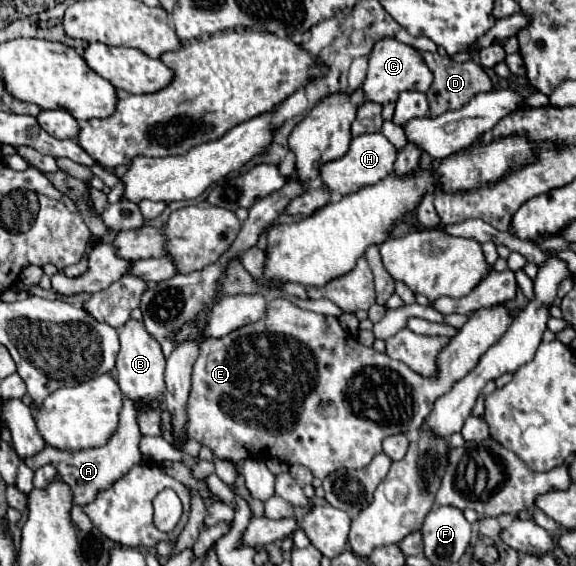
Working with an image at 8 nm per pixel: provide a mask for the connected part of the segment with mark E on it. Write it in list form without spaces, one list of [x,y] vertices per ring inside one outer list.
[[[282,297],[268,299],[266,317],[260,321],[248,323],[226,337],[204,339],[200,343],[200,355],[192,367],[188,439],[210,447],[218,459],[244,461],[250,457],[276,457],[286,465],[298,463],[308,467],[318,479],[326,479],[340,467],[362,469],[382,451],[382,441],[388,435],[420,429],[434,401],[476,367],[478,359],[506,333],[510,323],[512,317],[508,317],[508,307],[504,305],[476,311],[440,351],[436,375],[422,377],[402,361],[358,343],[340,327],[338,317],[300,309]]]

